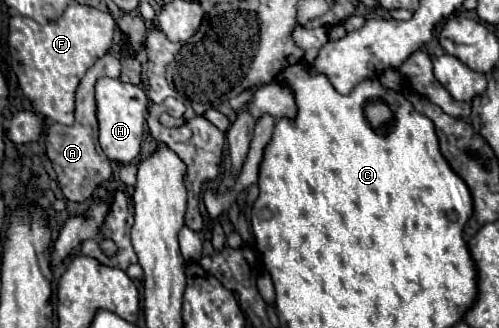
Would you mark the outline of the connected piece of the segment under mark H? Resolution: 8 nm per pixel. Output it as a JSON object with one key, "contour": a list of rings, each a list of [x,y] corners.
{"contour":[[[101,78],[95,84],[95,102],[97,102],[97,120],[99,120],[99,144],[113,162],[129,164],[139,156],[141,136],[145,124],[147,96],[139,86],[125,84],[113,78]]]}

